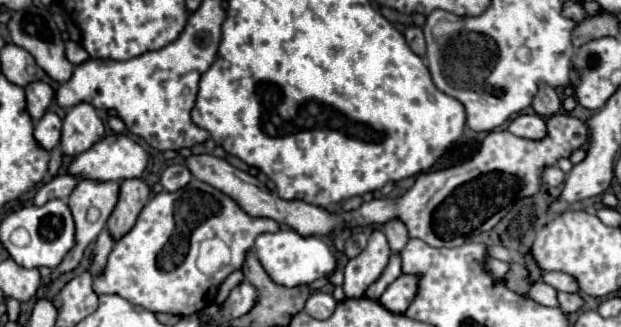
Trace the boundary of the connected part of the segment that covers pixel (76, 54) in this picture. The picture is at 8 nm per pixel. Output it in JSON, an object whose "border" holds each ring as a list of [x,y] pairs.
{"border":[[[67,41],[65,55],[67,55],[67,59],[69,59],[73,65],[79,65],[79,63],[83,63],[83,61],[87,61],[87,59],[89,59],[87,51],[85,51],[79,43],[73,43],[73,41]]]}

